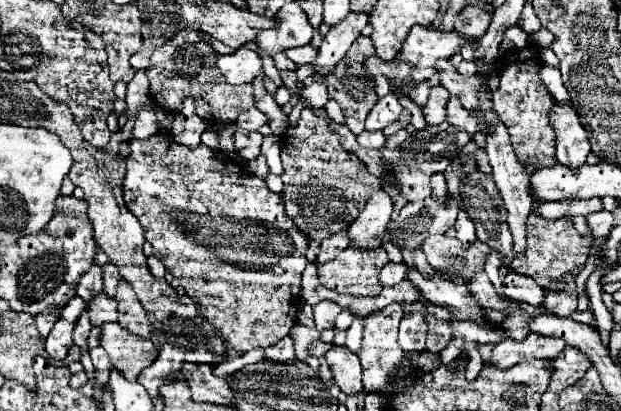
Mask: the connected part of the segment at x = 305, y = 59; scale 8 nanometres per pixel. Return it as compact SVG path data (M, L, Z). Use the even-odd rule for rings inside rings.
M306 44L306 46L300 46L300 48L290 48L290 50L286 50L284 54L286 54L294 64L302 66L302 64L314 62L314 58L316 58L316 54L318 54L318 48L312 46L312 44Z

